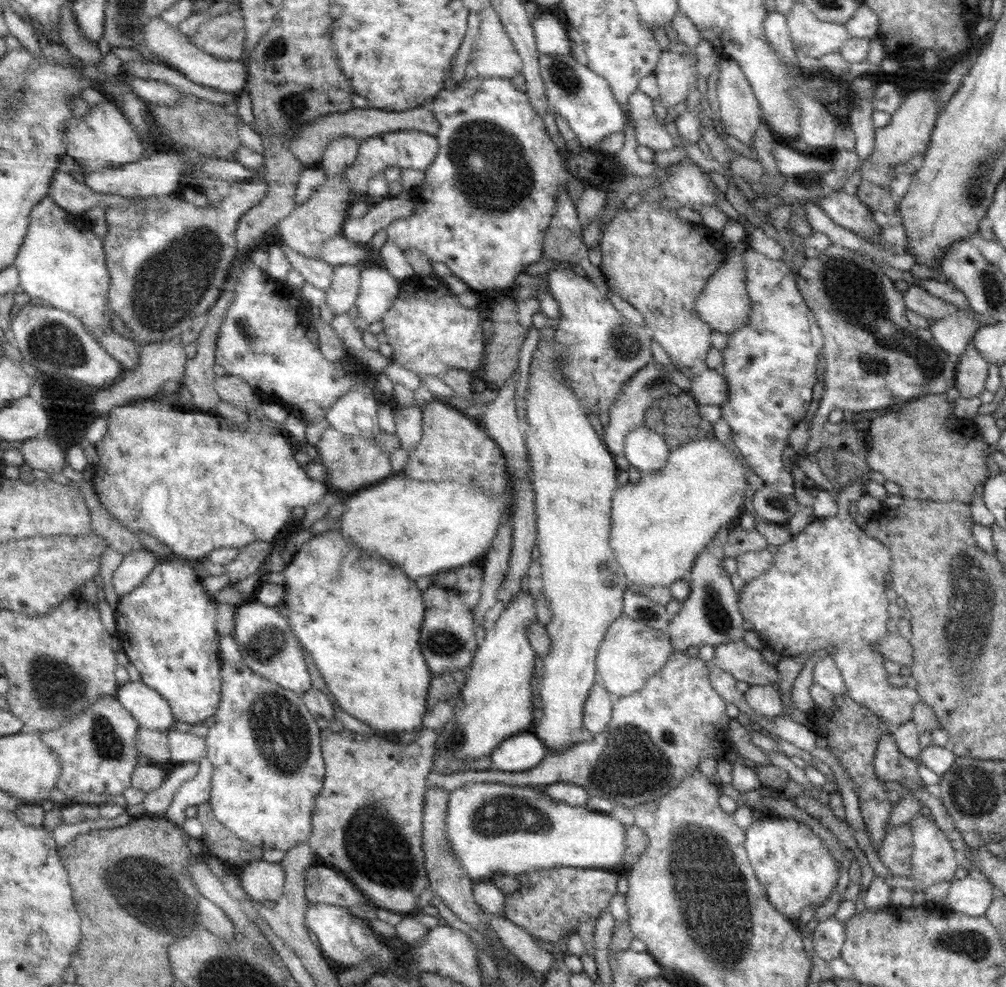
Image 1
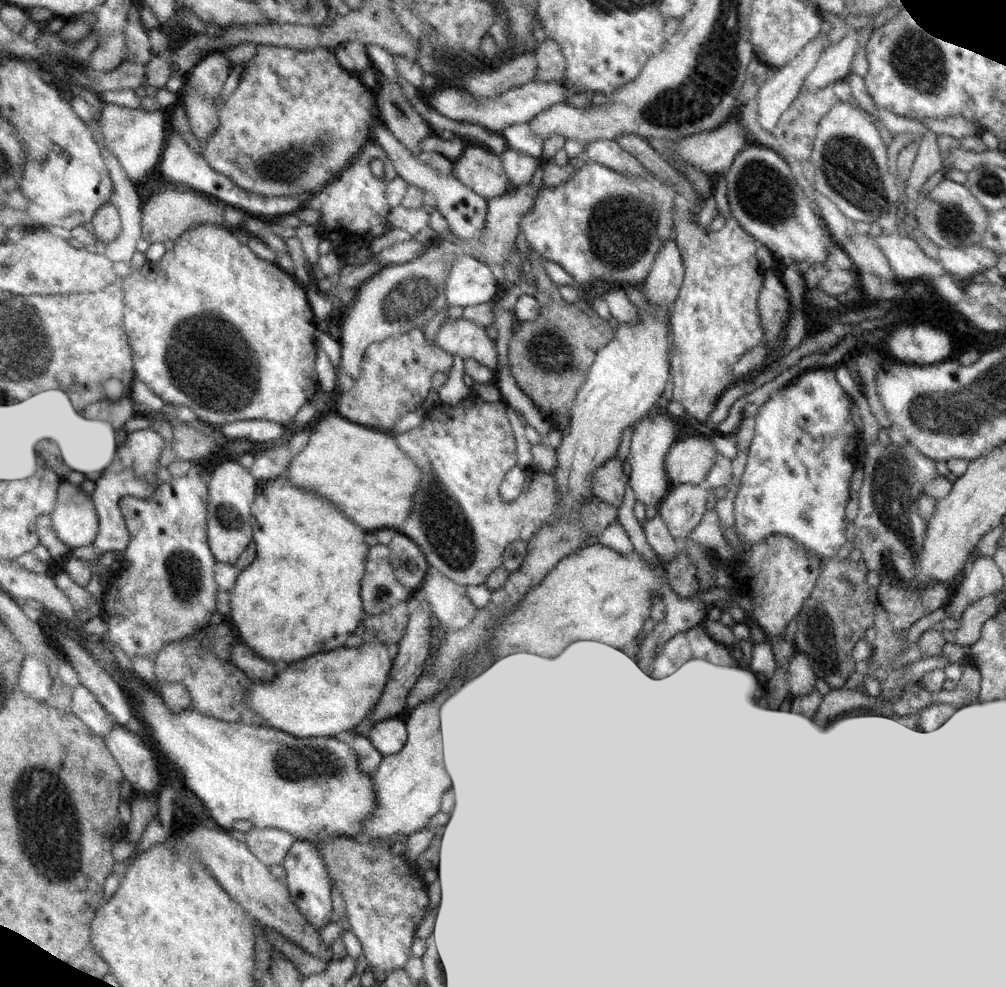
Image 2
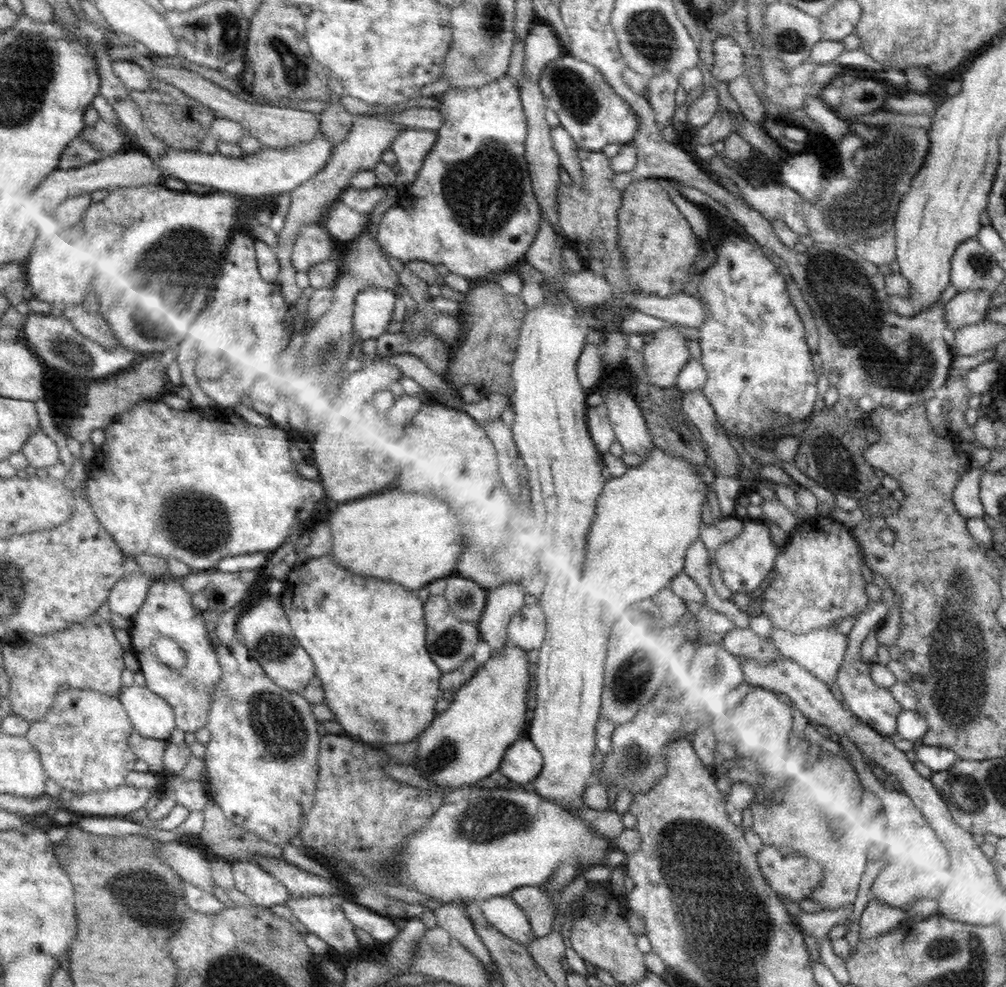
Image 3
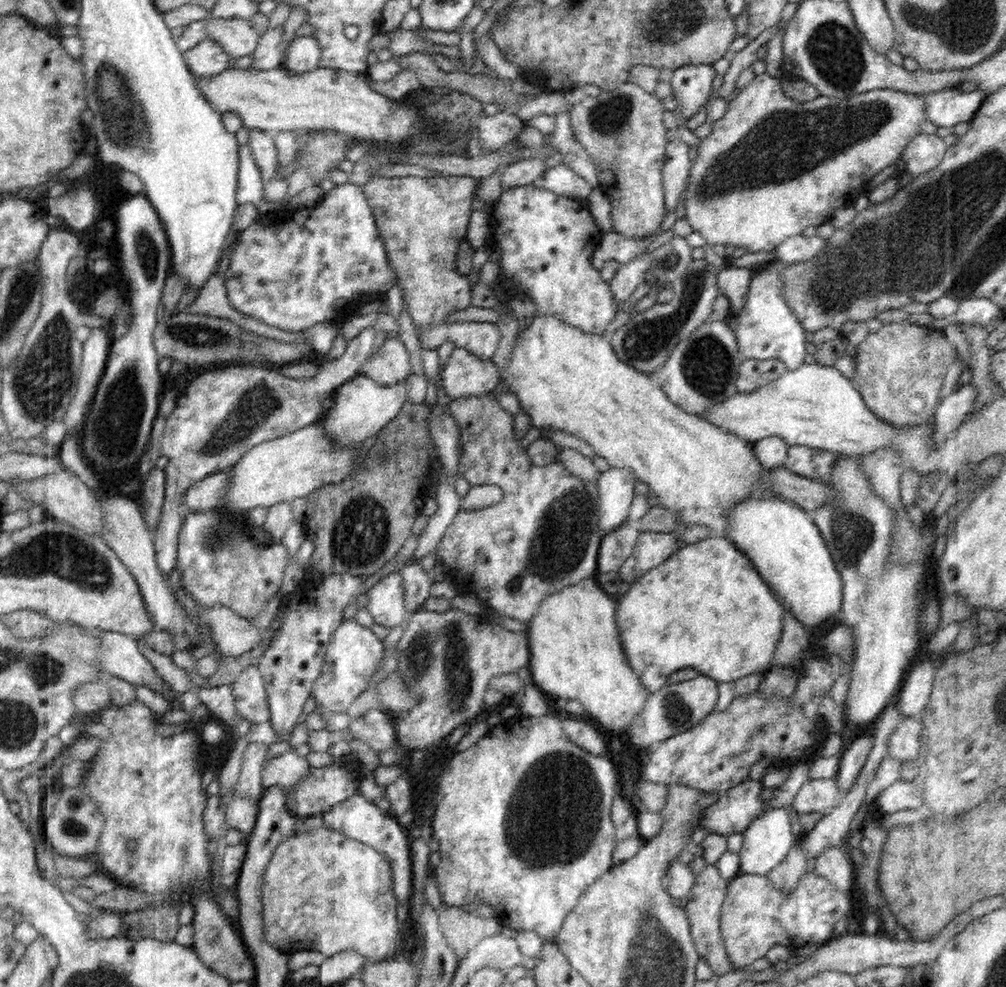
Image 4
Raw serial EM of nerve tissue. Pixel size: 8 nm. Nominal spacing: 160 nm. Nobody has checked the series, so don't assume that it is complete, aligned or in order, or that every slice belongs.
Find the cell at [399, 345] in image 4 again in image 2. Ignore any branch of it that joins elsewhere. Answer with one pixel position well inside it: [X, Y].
[689, 462]

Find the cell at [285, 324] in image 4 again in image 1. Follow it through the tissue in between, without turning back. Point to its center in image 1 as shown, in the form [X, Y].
[770, 364]

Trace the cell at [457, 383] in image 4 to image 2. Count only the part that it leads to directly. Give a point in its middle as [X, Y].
[657, 533]

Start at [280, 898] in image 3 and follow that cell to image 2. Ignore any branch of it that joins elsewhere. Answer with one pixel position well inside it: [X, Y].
[87, 708]

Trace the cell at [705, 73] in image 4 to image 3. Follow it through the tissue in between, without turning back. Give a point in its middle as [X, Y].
[874, 706]

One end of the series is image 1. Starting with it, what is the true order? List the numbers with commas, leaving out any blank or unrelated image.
1, 3, 2, 4

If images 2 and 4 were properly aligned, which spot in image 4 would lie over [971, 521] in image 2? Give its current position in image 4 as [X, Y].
[267, 89]

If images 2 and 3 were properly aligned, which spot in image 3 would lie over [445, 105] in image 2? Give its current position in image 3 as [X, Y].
[265, 173]

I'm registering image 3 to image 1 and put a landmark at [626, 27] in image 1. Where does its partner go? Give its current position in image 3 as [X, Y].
[620, 23]

